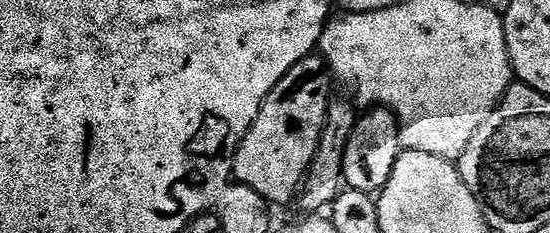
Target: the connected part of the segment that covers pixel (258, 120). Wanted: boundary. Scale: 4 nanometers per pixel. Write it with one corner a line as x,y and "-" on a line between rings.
311,54
296,62
284,78
270,91
268,98
260,106
260,114
252,122
252,126
242,139
242,145
238,153
234,155
233,179
244,188
256,190
271,205
286,204
295,199
296,193
302,187
302,181
306,179
306,171
310,169
312,158
316,154
318,145
318,133
322,130
322,124
326,120
326,105
332,99
330,93
332,76
326,66
326,61
321,55

